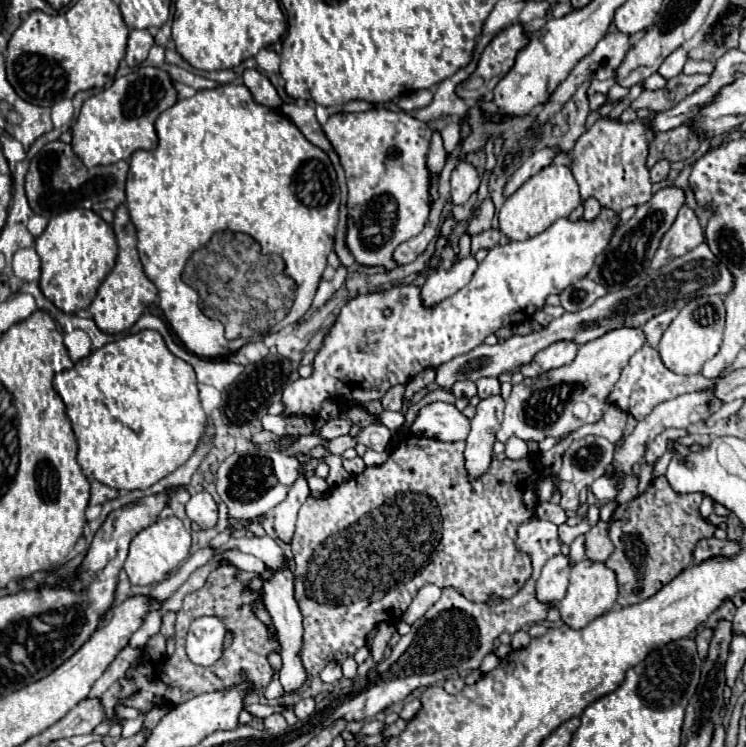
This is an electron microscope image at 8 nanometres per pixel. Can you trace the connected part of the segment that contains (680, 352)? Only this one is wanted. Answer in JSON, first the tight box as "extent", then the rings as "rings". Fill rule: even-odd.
{"extent":[659,296,725,374],"rings":[[[701,296],[699,300],[691,300],[691,304],[687,304],[677,314],[661,338],[659,354],[663,364],[675,374],[699,374],[703,364],[717,354],[723,338],[723,328],[725,312],[721,296]]]}

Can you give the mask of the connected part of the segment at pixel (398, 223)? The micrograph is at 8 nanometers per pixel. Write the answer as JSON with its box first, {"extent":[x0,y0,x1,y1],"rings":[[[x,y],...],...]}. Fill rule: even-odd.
{"extent":[323,107,431,270],"rings":[[[383,107],[375,110],[355,112],[355,114],[333,114],[323,126],[329,142],[341,158],[341,166],[345,168],[349,200],[347,200],[347,248],[355,256],[359,264],[365,266],[385,266],[387,270],[395,268],[393,252],[395,248],[417,236],[429,216],[431,200],[429,200],[429,170],[425,164],[425,156],[431,142],[431,128],[405,112],[391,112]]]}

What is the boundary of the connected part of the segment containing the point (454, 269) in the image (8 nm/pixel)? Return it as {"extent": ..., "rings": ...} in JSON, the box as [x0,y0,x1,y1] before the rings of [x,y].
{"extent":[421,256,477,308],"rings":[[[473,256],[459,260],[449,270],[435,270],[427,276],[423,288],[421,288],[421,300],[425,308],[435,308],[445,298],[453,296],[457,290],[469,284],[473,272],[477,270],[477,262]]]}

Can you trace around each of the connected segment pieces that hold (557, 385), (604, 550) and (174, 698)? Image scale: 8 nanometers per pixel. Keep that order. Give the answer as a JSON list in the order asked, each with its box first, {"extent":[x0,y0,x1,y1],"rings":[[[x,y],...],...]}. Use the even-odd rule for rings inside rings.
[{"extent":[497,328,645,444],"rings":[[[619,328],[615,332],[607,332],[607,336],[601,336],[599,340],[579,346],[577,358],[571,364],[515,384],[507,398],[505,418],[497,432],[497,440],[505,444],[511,436],[517,436],[521,440],[541,442],[547,436],[559,438],[583,424],[597,422],[609,406],[607,392],[611,392],[623,366],[643,344],[645,336],[639,328]]]},{"extent":[585,522,611,562],"rings":[[[597,522],[587,534],[585,534],[585,554],[593,562],[605,562],[607,556],[611,556],[611,540],[607,536],[607,522]]]},{"extent":[101,564,281,722],"rings":[[[233,564],[219,566],[217,570],[213,570],[209,574],[203,588],[199,588],[199,590],[191,592],[189,596],[185,596],[183,608],[177,612],[177,626],[175,626],[177,632],[175,632],[175,652],[173,652],[173,656],[161,660],[155,666],[149,664],[149,660],[145,660],[145,658],[135,658],[133,664],[129,666],[129,670],[125,672],[125,676],[119,678],[101,696],[101,708],[105,712],[107,722],[115,720],[113,708],[119,706],[119,704],[137,708],[139,712],[149,712],[155,704],[157,706],[161,706],[161,704],[167,704],[167,706],[169,704],[183,704],[189,698],[195,698],[203,692],[229,690],[229,688],[235,688],[243,682],[249,684],[251,692],[263,692],[269,686],[275,670],[271,668],[267,658],[269,658],[271,652],[281,652],[281,644],[273,636],[275,628],[265,626],[253,612],[253,606],[263,604],[261,594],[249,588],[249,580],[239,582],[237,572],[239,572],[239,568],[233,566]],[[199,616],[219,618],[225,624],[227,632],[233,634],[233,640],[231,640],[229,648],[223,650],[217,664],[207,666],[207,668],[201,668],[201,666],[193,664],[185,654],[187,628]]]}]

